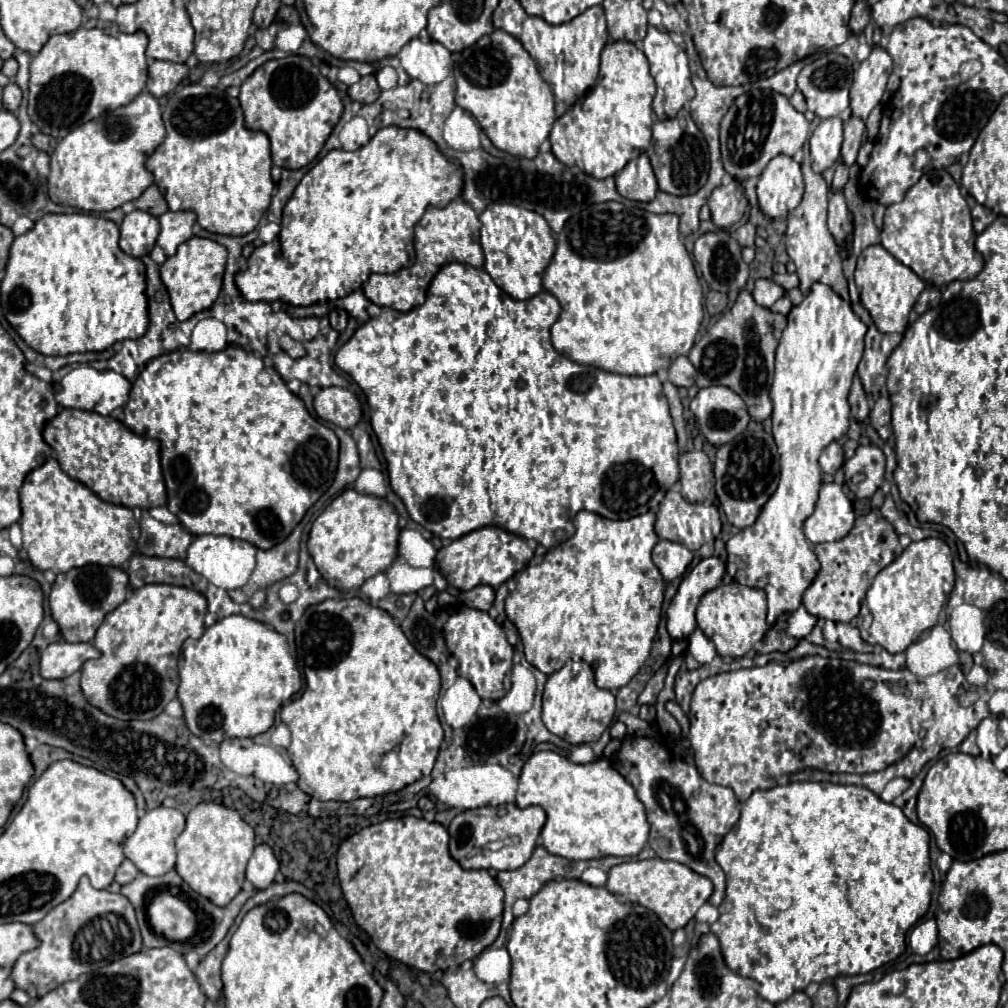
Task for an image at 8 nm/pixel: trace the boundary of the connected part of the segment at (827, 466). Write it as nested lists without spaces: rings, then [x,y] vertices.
[[[832,442],[828,444],[828,448],[824,448],[824,452],[820,454],[820,470],[822,472],[828,472],[828,474],[834,474],[842,464],[844,464],[844,452],[842,452],[842,446],[838,442]]]

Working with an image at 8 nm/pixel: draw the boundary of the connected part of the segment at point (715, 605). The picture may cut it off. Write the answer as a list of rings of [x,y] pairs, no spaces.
[[[720,584],[718,588],[706,592],[696,610],[698,628],[716,644],[720,656],[742,658],[746,656],[768,632],[766,622],[766,594],[760,588],[748,588],[740,584]]]

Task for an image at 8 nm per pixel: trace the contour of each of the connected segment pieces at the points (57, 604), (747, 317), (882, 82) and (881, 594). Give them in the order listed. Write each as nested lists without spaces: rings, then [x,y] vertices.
[[[90,564],[84,568],[72,568],[56,576],[48,604],[52,618],[58,622],[62,636],[68,642],[90,642],[104,622],[106,614],[118,608],[128,592],[128,574],[116,566],[98,566]]]
[[[742,290],[728,312],[692,346],[688,354],[690,362],[698,370],[696,384],[706,386],[728,386],[744,398],[750,406],[754,420],[764,420],[772,414],[772,400],[768,396],[774,376],[774,350],[780,342],[786,316],[772,312],[770,308],[758,306],[748,290]]]
[[[874,46],[870,56],[854,70],[854,84],[850,88],[852,116],[858,116],[862,120],[868,118],[868,114],[874,110],[886,90],[890,72],[892,56],[884,48]]]
[[[940,538],[912,542],[880,576],[874,578],[866,592],[855,624],[866,642],[880,644],[888,652],[904,652],[918,636],[938,622],[940,610],[954,588],[954,566],[951,551]]]

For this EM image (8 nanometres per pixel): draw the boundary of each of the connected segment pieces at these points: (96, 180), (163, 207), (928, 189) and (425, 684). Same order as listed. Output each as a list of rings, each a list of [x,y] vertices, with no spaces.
[[[142,92],[130,104],[102,114],[64,136],[50,160],[48,194],[56,204],[68,204],[84,212],[104,212],[136,200],[154,176],[146,170],[148,156],[164,140],[166,130],[158,100]]]
[[[152,184],[134,204],[136,204],[138,210],[150,212],[152,216],[162,216],[164,212],[168,212],[168,204],[166,204],[166,200],[160,194],[160,190],[158,190],[156,184]]]
[[[928,170],[906,192],[904,200],[890,204],[880,230],[880,244],[902,264],[912,268],[924,282],[944,286],[952,280],[976,278],[984,266],[982,254],[974,246],[976,232],[972,228],[970,208],[960,194],[960,186],[948,170]]]
[[[348,598],[348,600],[324,600],[320,604],[310,606],[304,616],[296,624],[296,650],[298,650],[298,660],[306,678],[306,688],[300,694],[300,698],[292,700],[290,706],[282,706],[282,722],[290,728],[292,732],[292,742],[288,746],[288,756],[294,764],[294,768],[300,774],[298,786],[302,792],[310,794],[316,800],[338,800],[338,802],[350,802],[356,798],[370,798],[370,796],[382,796],[388,792],[398,792],[404,786],[420,780],[422,776],[428,776],[434,768],[440,744],[444,740],[444,730],[440,726],[440,720],[436,716],[436,700],[440,692],[440,672],[404,636],[400,626],[394,622],[394,618],[376,606],[366,604],[362,598]]]

